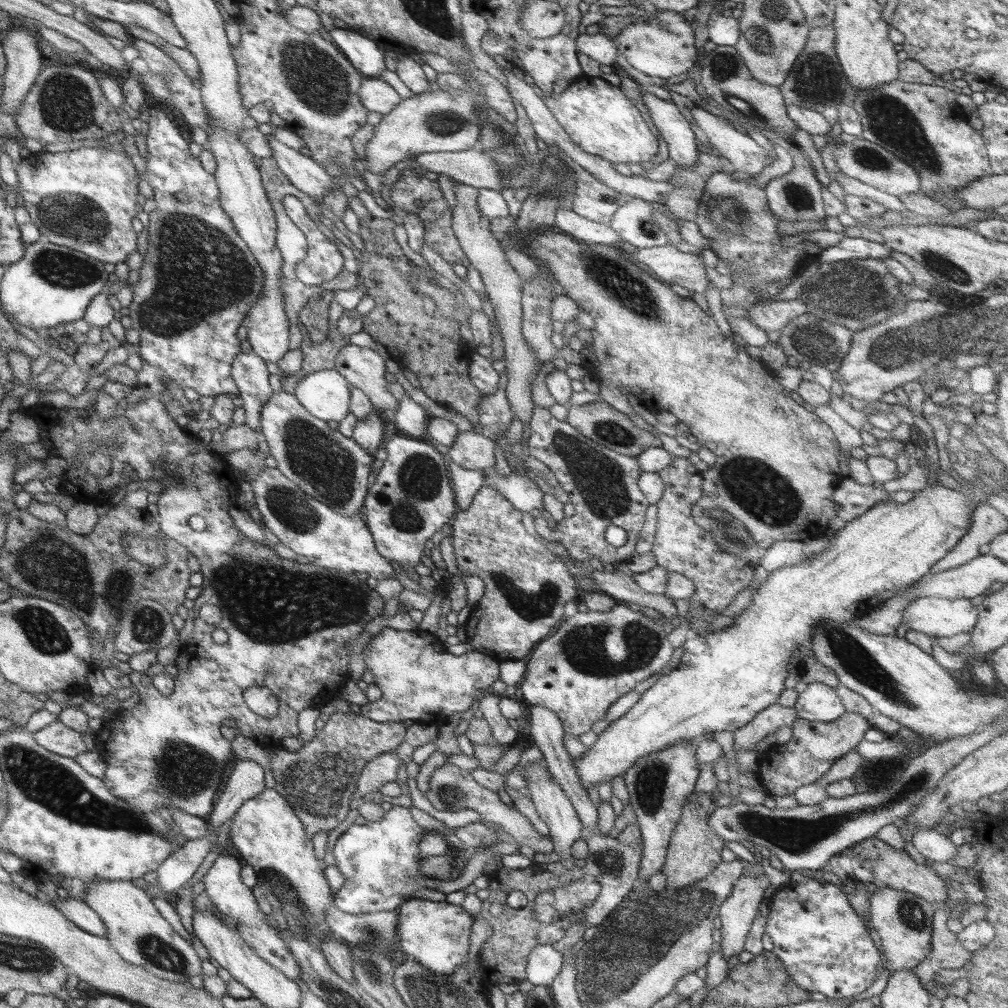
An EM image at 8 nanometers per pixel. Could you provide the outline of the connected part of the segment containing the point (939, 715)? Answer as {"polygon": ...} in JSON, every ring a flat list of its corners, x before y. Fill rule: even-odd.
{"polygon":[[819,618,807,646,811,646,811,656,837,676,839,686,857,692,871,706,873,714,887,716,913,730,925,740,927,748,979,732,1007,708,1007,702,999,696,981,696,975,690,961,688,957,674,941,670,917,646,897,636,873,636,861,630,857,622]]}

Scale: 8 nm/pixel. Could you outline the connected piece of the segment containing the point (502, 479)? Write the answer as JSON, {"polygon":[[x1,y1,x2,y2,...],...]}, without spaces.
{"polygon":[[511,472,509,476,489,476,489,478,485,476,485,480,503,498,507,498,513,508,529,514,535,510,543,510,543,504,541,504,543,492,529,478]]}

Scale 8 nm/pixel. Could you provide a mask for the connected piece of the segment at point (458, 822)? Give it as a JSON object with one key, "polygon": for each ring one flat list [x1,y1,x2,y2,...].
{"polygon":[[407,778,407,786,409,786,409,796,411,796,411,806,429,814,431,818,439,820,447,830,445,834,451,834,455,832,457,828,463,828,467,824,479,824,481,822,481,816,473,810,457,810,457,812,445,812,445,810,435,810,431,806,431,802,415,788,415,780,413,778]]}

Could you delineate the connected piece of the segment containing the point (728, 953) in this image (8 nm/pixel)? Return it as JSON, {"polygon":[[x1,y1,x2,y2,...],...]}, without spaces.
{"polygon":[[743,874,735,886,731,888,731,894,725,902,719,906,719,952,723,958,739,956,741,950,745,950,745,936,751,928,753,918,757,916,757,906,765,900,763,890,769,888,767,876,755,878,753,874]]}

